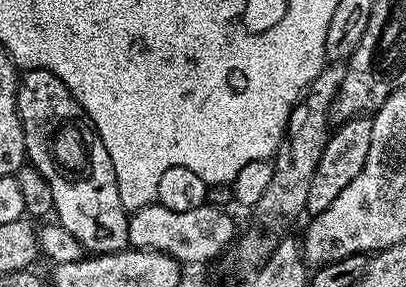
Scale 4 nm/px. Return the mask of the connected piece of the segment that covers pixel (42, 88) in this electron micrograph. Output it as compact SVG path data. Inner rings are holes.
M24 70L16 84L16 110L20 113L20 123L24 133L24 152L27 161L42 176L46 176L46 184L50 184L50 192L54 192L54 214L59 225L66 228L79 240L81 247L88 252L110 254L129 245L128 220L124 205L118 200L118 184L114 176L114 164L110 164L110 156L96 134L95 129L86 125L84 109L74 100L74 96L62 84L58 76L45 70ZM65 138L68 142L76 142L84 138L84 166L59 166L52 159L52 145Z

